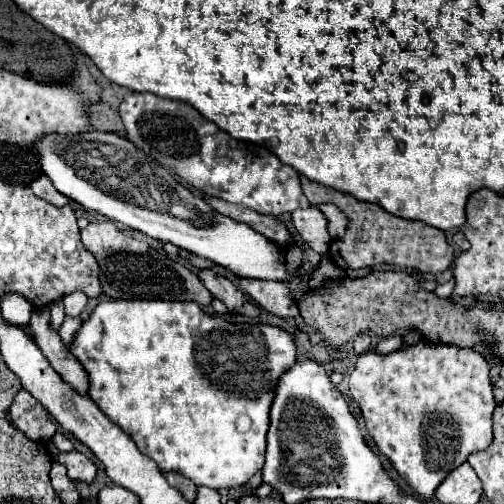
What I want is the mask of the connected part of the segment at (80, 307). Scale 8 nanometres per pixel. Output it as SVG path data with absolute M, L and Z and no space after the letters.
M70 293L68 297L62 299L64 301L64 307L66 307L66 315L68 317L80 317L80 313L84 311L84 305L88 301L88 297L84 293Z

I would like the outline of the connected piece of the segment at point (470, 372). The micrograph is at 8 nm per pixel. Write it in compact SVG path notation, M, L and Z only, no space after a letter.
M420 341L386 355L366 351L358 355L358 363L350 375L350 395L358 403L366 419L366 429L374 437L378 449L422 499L430 499L450 471L462 465L470 453L486 449L494 437L492 411L496 401L490 383L490 365L472 349Z

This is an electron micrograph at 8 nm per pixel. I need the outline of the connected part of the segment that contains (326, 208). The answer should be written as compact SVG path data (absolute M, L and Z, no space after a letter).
M322 203L322 205L316 205L318 209L322 209L324 217L328 219L328 233L330 233L330 239L340 239L346 231L346 215L336 207L336 205L330 205L330 203Z

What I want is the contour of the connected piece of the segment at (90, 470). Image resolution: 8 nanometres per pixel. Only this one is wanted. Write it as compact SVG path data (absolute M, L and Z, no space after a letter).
M49 444L48 448L52 456L54 454L54 459L56 459L56 461L60 461L62 465L66 465L68 477L70 477L72 481L86 481L86 483L94 481L98 467L96 467L94 461L88 459L84 453L80 453L80 451L56 453L56 449L54 449L52 444Z

